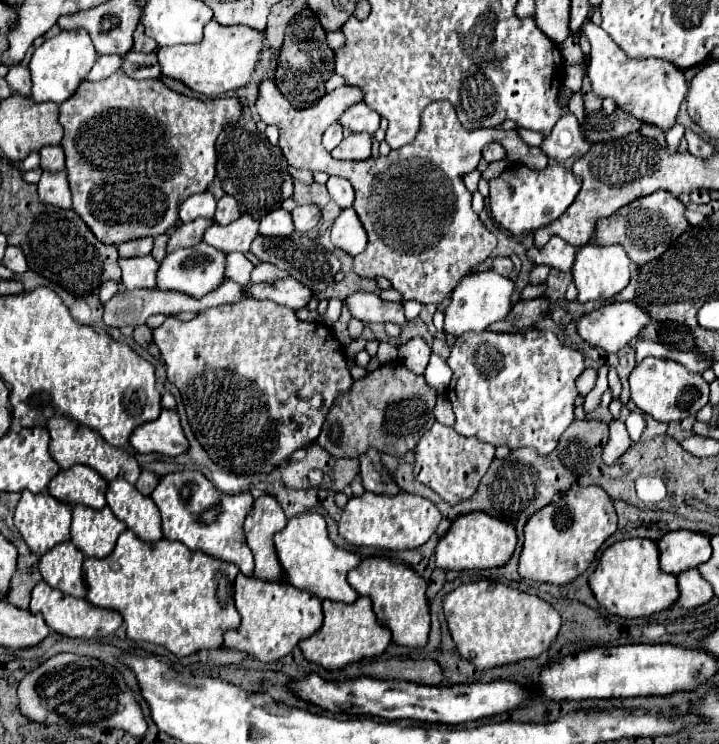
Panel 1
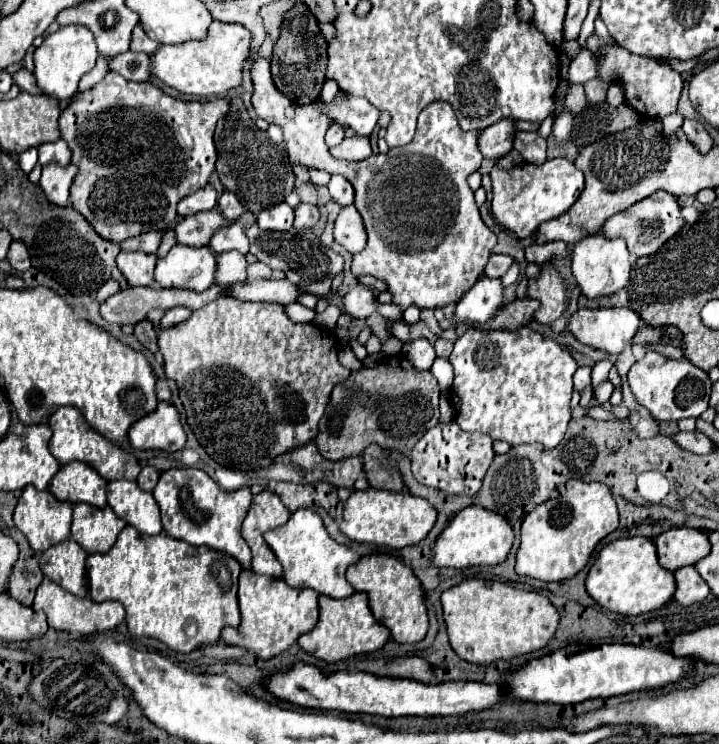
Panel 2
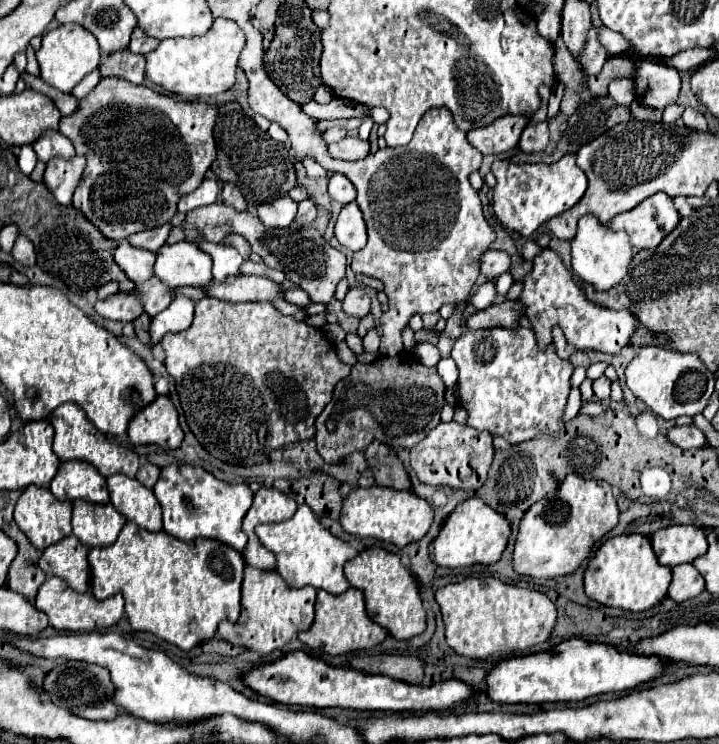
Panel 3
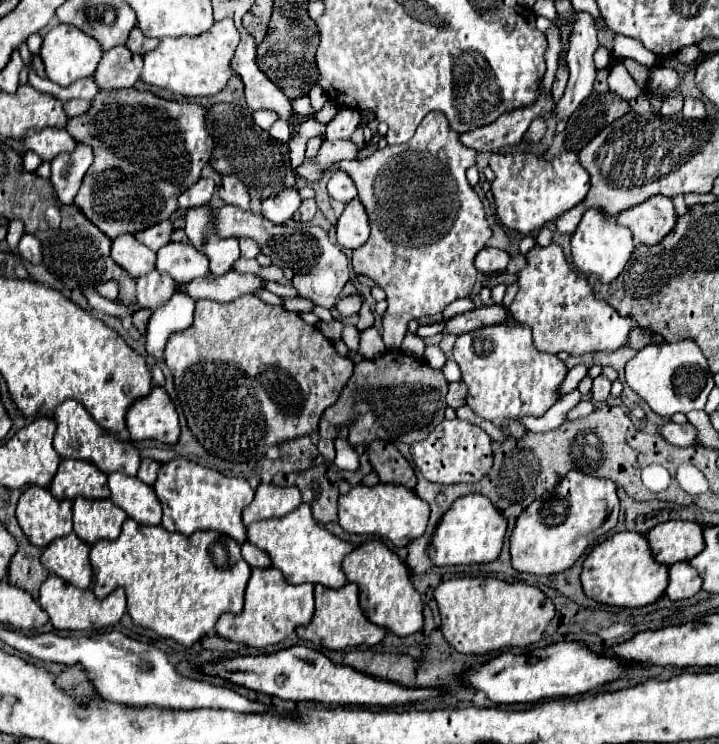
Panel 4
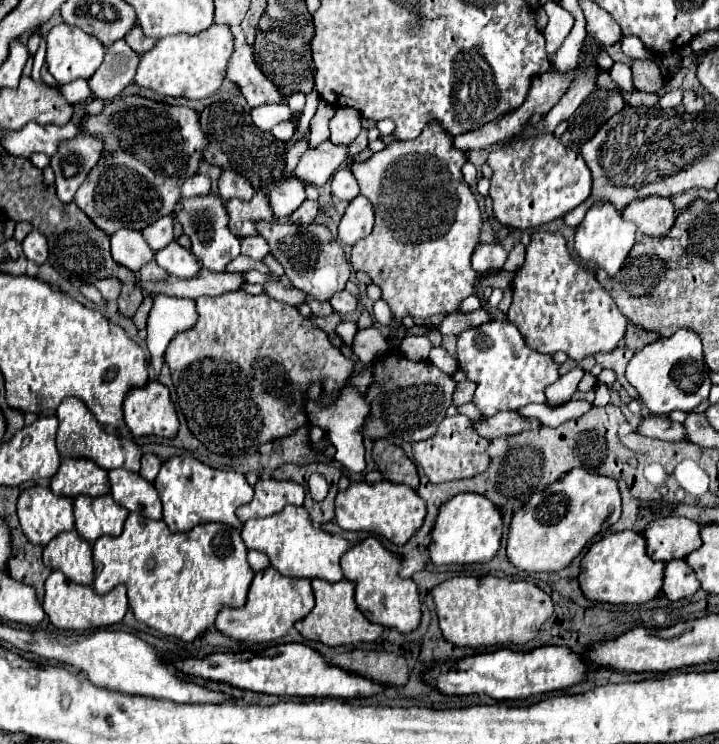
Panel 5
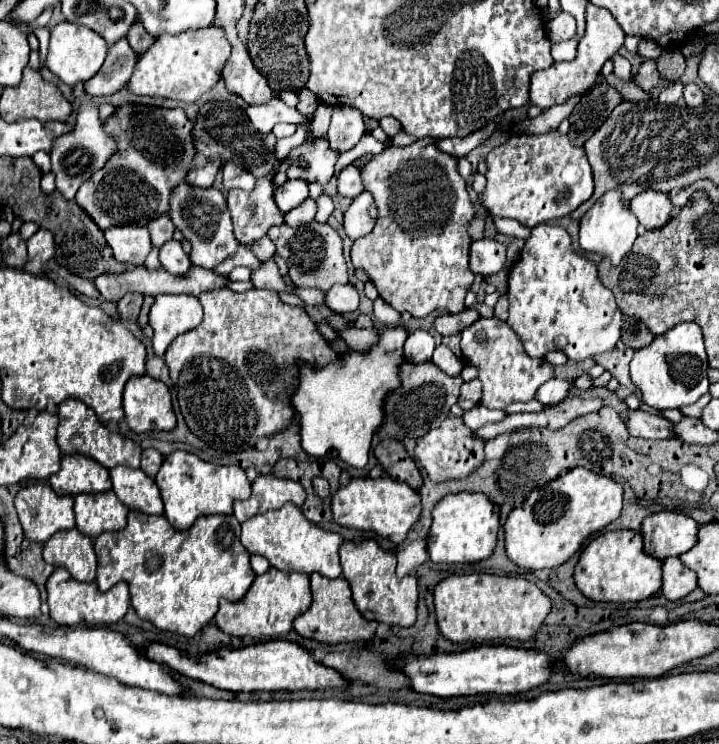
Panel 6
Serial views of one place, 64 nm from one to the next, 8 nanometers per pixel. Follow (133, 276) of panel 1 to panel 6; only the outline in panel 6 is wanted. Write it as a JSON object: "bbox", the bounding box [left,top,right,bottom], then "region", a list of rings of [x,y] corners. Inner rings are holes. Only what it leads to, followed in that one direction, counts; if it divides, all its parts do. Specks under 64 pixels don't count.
{"bbox":[104,226,152,264],"region":[[[116,226],[104,232],[114,258],[122,264],[142,264],[152,250],[150,236],[146,228],[140,226]]]}

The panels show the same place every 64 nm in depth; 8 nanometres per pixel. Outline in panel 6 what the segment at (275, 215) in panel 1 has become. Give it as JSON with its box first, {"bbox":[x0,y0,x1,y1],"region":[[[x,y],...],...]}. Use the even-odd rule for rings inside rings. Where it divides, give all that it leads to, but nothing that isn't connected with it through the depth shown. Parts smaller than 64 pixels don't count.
{"bbox":[274,180,308,214],"region":[[[286,180],[286,184],[274,190],[274,200],[282,214],[300,206],[306,198],[308,198],[308,184],[304,180]]]}

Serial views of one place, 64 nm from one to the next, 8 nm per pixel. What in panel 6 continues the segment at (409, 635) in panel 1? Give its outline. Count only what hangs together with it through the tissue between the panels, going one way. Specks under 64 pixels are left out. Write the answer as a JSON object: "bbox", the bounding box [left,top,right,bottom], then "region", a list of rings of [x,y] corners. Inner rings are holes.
{"bbox":[340,540,418,628],"region":[[[364,540],[360,544],[346,542],[340,548],[340,564],[344,578],[350,582],[352,598],[366,620],[376,620],[388,626],[408,628],[416,622],[418,590],[414,576],[396,576],[396,556],[382,550],[376,540]]]}

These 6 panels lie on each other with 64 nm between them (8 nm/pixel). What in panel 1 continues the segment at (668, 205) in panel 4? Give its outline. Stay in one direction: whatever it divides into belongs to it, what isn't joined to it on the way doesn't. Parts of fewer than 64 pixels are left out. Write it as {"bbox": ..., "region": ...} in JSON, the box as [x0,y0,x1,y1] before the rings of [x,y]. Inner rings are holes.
{"bbox":[594,190,690,266],"region":[[[658,190],[646,198],[638,198],[632,204],[626,204],[608,218],[600,218],[596,222],[594,242],[604,246],[620,244],[636,266],[646,264],[648,260],[656,260],[656,256],[662,256],[668,250],[668,244],[672,244],[672,238],[678,238],[686,232],[690,224],[684,216],[684,210],[686,206],[676,196],[666,190]]]}

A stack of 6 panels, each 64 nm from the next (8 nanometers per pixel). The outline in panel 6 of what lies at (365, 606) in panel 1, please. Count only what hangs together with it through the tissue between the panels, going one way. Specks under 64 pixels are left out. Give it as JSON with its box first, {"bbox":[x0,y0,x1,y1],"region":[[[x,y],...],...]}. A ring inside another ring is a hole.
{"bbox":[294,574,378,644],"region":[[[312,574],[310,580],[312,580],[312,594],[314,594],[312,608],[294,620],[294,630],[300,636],[312,638],[324,644],[342,644],[342,642],[358,642],[358,640],[374,638],[378,624],[362,618],[362,614],[354,606],[350,584],[344,578],[328,580],[320,574]]]}

